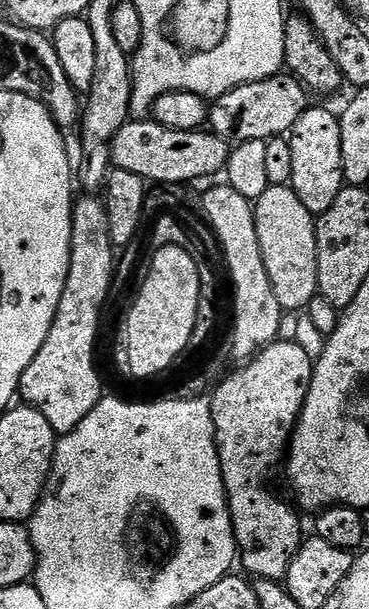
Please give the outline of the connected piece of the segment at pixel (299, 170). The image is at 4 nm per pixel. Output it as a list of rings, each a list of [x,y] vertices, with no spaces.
[[[310,107],[299,115],[295,127],[289,137],[291,143],[292,170],[291,188],[299,199],[303,199],[303,207],[314,215],[320,215],[335,203],[339,191],[345,185],[343,175],[343,151],[341,150],[341,118],[329,109]]]

